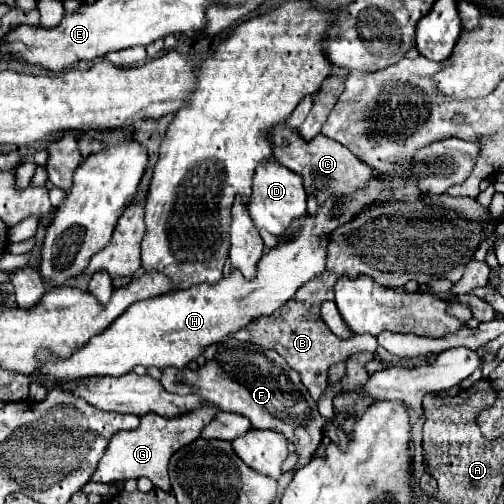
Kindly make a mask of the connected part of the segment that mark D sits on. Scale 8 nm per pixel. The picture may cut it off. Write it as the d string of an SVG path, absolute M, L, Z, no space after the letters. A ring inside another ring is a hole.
M276 160L262 162L254 172L248 210L258 230L268 230L274 236L282 236L294 218L302 218L306 214L306 190L302 184L302 176L294 174L292 170L278 164Z

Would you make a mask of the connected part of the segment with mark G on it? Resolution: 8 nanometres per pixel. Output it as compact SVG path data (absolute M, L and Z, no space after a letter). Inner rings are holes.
M202 402L200 408L190 410L186 414L180 414L178 418L162 418L158 414L144 414L138 430L130 432L118 432L110 440L106 454L100 460L100 466L96 468L92 480L94 482L116 482L116 480L130 480L130 478L140 478L146 476L152 480L156 488L170 490L170 480L168 480L168 460L170 456L180 450L182 446L194 442L200 438L202 428L220 412L220 408L212 402Z

